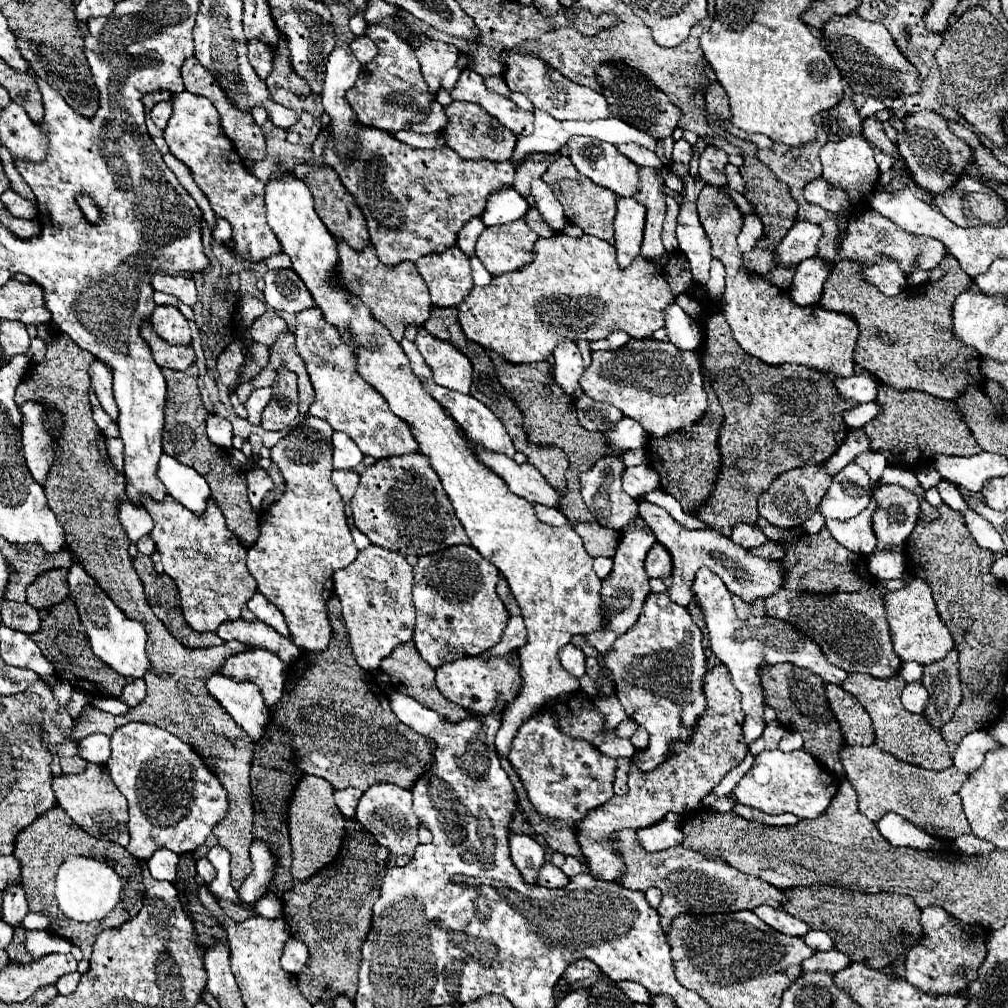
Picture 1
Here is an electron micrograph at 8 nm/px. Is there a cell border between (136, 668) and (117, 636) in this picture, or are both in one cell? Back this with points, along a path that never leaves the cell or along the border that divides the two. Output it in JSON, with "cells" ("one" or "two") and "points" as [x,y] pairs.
{"cells":"one","points":[[127,652]]}

